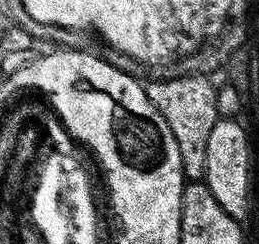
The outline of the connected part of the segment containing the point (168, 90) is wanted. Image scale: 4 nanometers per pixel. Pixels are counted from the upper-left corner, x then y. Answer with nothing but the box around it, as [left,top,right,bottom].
[148,75,219,181]

